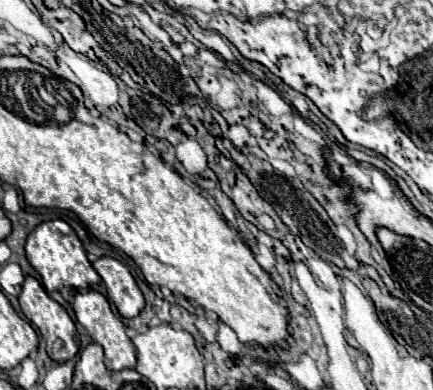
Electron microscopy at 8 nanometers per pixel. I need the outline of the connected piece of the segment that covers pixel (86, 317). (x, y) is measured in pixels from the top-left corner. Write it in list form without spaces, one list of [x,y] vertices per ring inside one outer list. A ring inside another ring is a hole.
[[[88,291],[88,293],[78,293],[74,297],[74,315],[78,319],[78,323],[90,333],[90,337],[102,345],[104,353],[106,353],[106,367],[110,371],[120,371],[120,369],[128,369],[136,365],[136,349],[130,341],[130,337],[126,335],[126,327],[120,321],[120,317],[116,317],[110,309],[110,303],[106,301],[106,297],[98,291]]]

